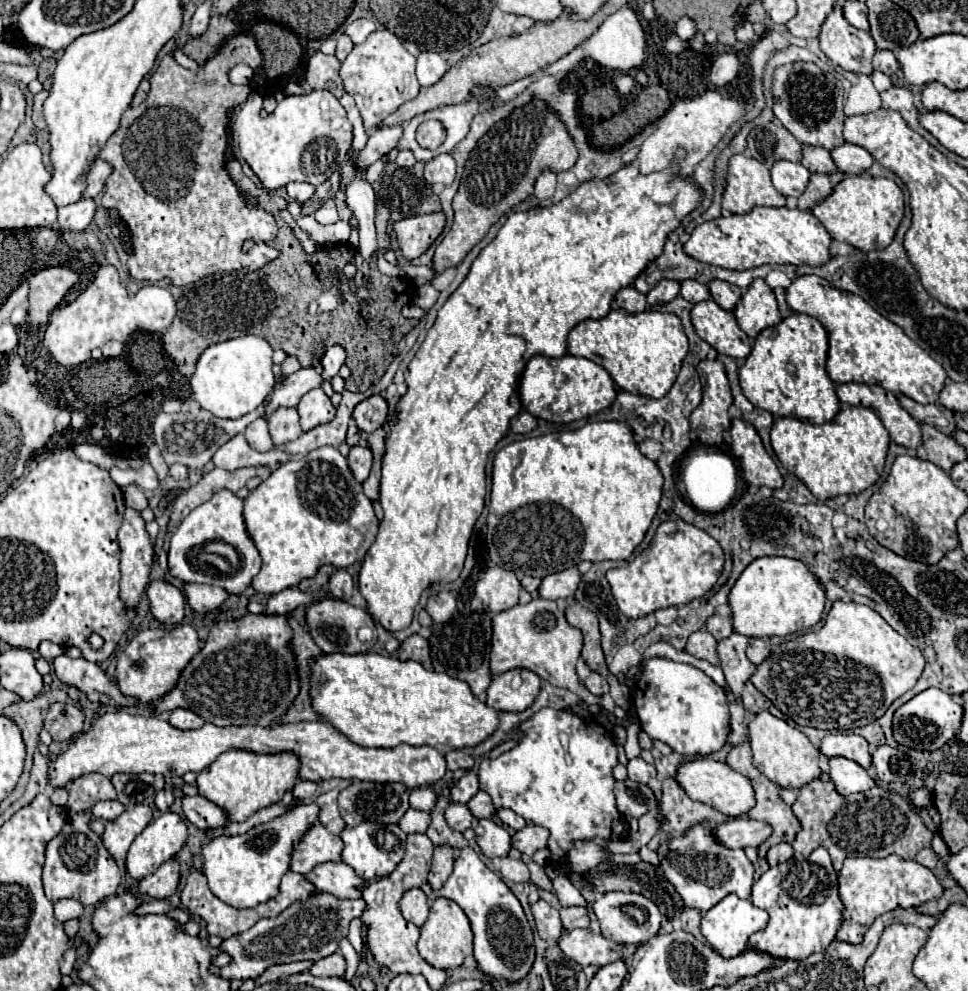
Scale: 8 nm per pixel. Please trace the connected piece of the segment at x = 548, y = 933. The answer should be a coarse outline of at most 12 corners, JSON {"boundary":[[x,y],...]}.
{"boundary":[[544,900],[532,904],[542,940],[558,940],[564,932],[558,910]]}

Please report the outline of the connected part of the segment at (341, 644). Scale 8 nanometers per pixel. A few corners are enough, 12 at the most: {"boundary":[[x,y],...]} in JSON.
{"boundary":[[330,598],[306,606],[306,624],[326,652],[364,654],[376,640],[356,632],[370,614]]}

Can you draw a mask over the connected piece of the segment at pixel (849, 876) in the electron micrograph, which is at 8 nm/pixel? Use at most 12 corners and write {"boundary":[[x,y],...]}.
{"boundary":[[846,858],[836,938],[860,944],[880,914],[944,888],[916,860]]}

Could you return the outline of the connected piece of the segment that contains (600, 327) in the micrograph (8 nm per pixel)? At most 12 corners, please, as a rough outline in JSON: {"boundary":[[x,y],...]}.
{"boundary":[[610,310],[568,354],[632,394],[662,398],[688,338],[676,314]]}

